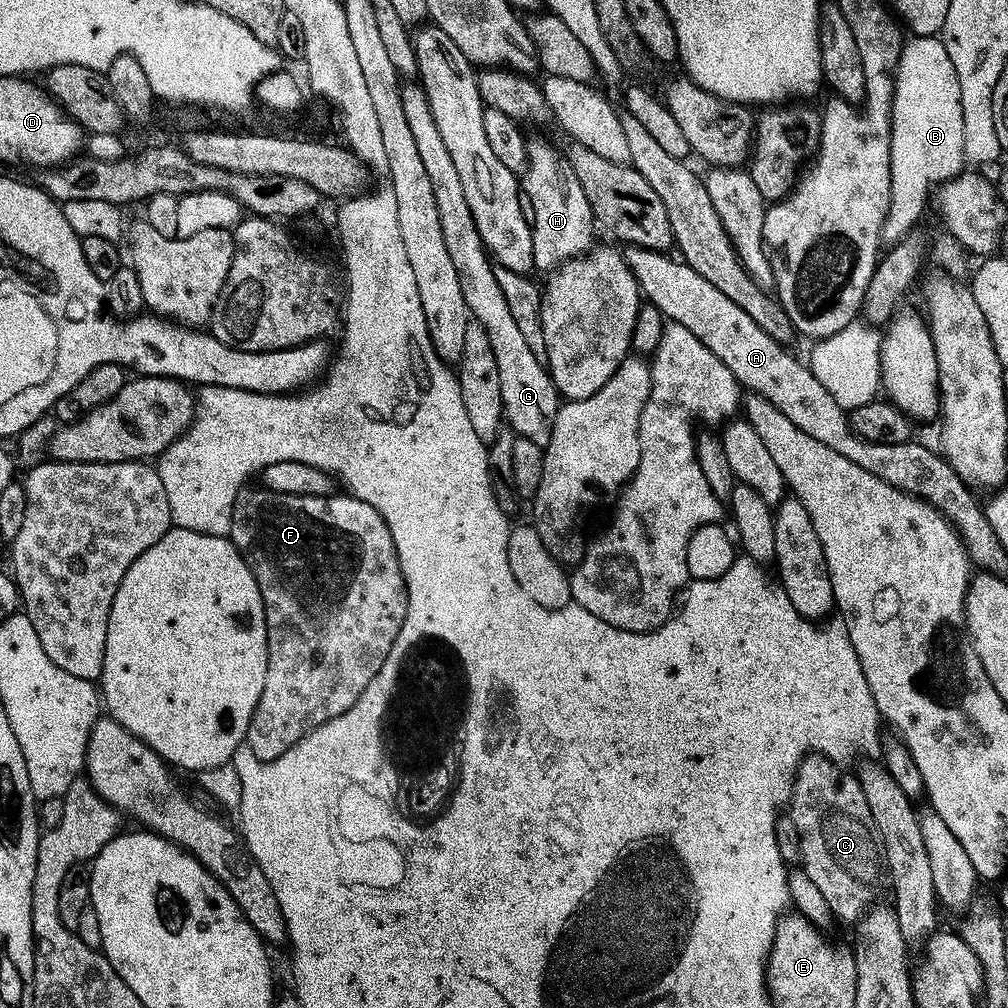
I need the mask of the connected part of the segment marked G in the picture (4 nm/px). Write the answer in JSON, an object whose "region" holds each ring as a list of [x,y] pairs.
{"region":[[[416,82],[405,83],[401,87],[400,98],[406,123],[418,145],[418,154],[426,165],[426,174],[430,174],[430,186],[434,186],[438,219],[442,222],[446,250],[454,262],[454,271],[458,274],[458,286],[462,286],[462,298],[466,298],[471,317],[486,330],[490,347],[494,349],[494,359],[498,362],[498,378],[502,381],[502,402],[507,427],[516,436],[530,438],[530,442],[541,446],[546,445],[552,437],[554,418],[560,409],[562,397],[556,390],[545,361],[534,358],[534,350],[530,350],[526,337],[520,333],[518,322],[514,322],[514,317],[506,306],[502,286],[498,286],[496,268],[476,229],[474,214],[470,214],[470,206],[466,206],[462,181],[458,179],[458,170],[446,145],[442,143],[442,134],[438,134],[438,126],[434,126],[434,114],[430,114],[430,102],[424,89]]]}

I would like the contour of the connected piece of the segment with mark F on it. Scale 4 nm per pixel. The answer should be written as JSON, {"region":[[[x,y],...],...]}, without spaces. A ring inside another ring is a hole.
{"region":[[[244,486],[230,503],[230,509],[232,509],[230,539],[234,547],[240,551],[240,557],[252,567],[252,573],[258,582],[258,590],[262,594],[262,602],[264,603],[266,634],[268,635],[266,682],[262,686],[258,706],[254,706],[254,714],[250,718],[246,737],[246,743],[250,746],[250,750],[254,750],[254,758],[259,760],[273,760],[286,754],[286,750],[290,750],[290,746],[294,746],[294,742],[298,742],[305,734],[313,732],[315,728],[334,718],[338,718],[338,714],[350,710],[350,706],[354,706],[354,702],[358,702],[362,690],[366,690],[366,686],[370,686],[370,678],[374,678],[374,674],[378,674],[378,670],[382,670],[382,662],[386,662],[394,638],[398,638],[398,630],[406,618],[408,591],[404,589],[404,575],[396,557],[396,550],[392,545],[392,536],[388,533],[384,519],[380,517],[374,506],[359,503],[356,497],[351,494],[343,495],[292,496],[286,493],[272,492],[263,486],[256,486],[256,488]],[[340,520],[353,520],[356,524],[364,523],[364,533],[356,532],[353,536],[343,536],[340,533]]]}

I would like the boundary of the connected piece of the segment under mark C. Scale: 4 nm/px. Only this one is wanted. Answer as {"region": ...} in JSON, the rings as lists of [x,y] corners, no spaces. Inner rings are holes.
{"region":[[[809,754],[805,756],[804,761],[798,766],[796,771],[796,777],[792,783],[792,799],[790,801],[790,815],[794,818],[794,826],[798,830],[800,835],[800,845],[802,846],[802,869],[809,876],[811,881],[818,886],[819,893],[826,898],[826,902],[829,903],[830,910],[833,917],[837,921],[849,920],[849,922],[855,922],[872,907],[876,896],[876,883],[879,882],[880,876],[882,880],[882,849],[879,839],[876,835],[876,827],[874,826],[874,818],[870,818],[870,806],[866,806],[866,794],[862,794],[862,786],[859,779],[855,775],[852,776],[841,765],[835,764],[832,760],[828,760],[825,756],[819,754]]]}

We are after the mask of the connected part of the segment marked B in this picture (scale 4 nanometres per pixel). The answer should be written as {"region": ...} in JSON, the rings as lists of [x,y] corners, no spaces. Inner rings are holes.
{"region":[[[912,36],[900,52],[892,81],[890,206],[883,239],[894,245],[917,227],[934,189],[965,171],[962,94],[943,39]]]}

